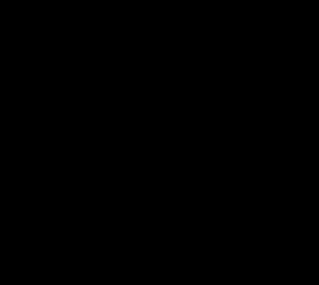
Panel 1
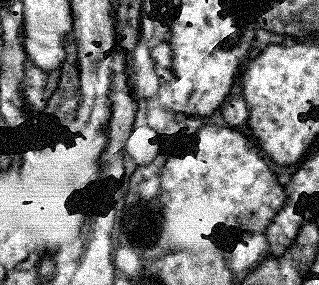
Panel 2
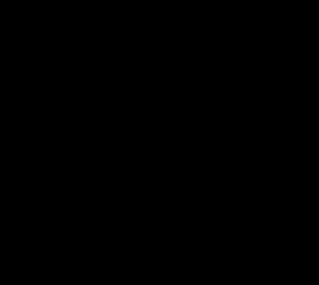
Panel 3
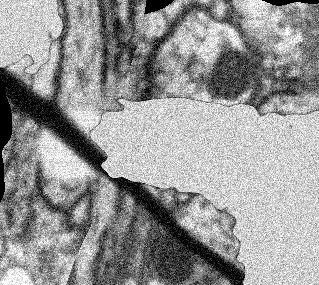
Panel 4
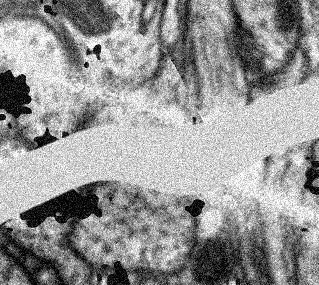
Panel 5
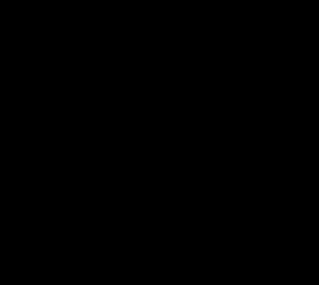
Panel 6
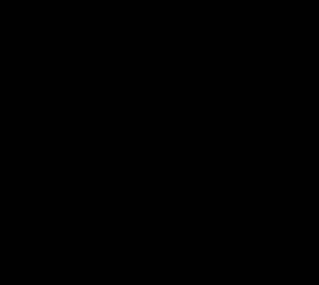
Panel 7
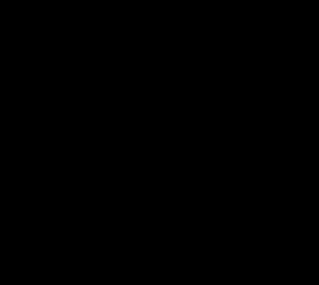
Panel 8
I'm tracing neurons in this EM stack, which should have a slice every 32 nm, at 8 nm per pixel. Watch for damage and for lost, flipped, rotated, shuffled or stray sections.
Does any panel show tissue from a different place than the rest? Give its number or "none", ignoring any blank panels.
none

